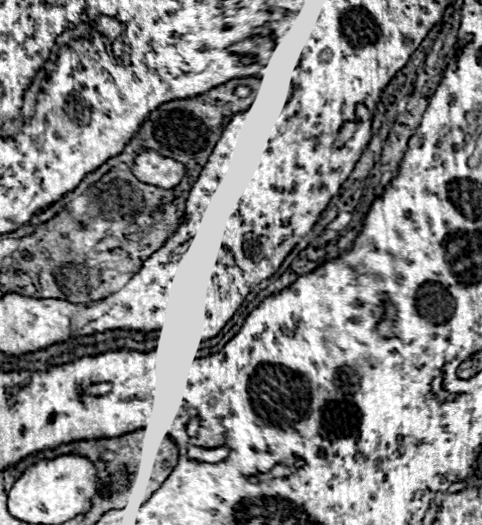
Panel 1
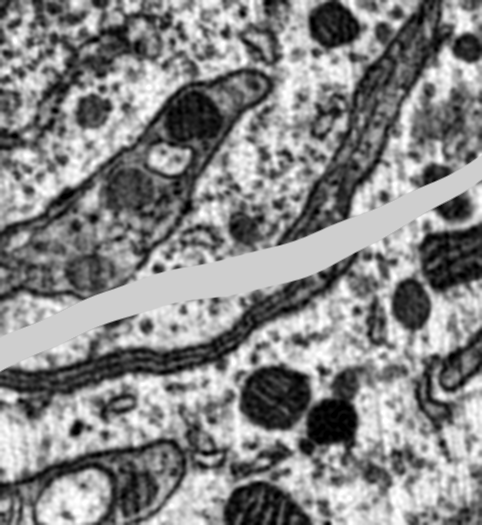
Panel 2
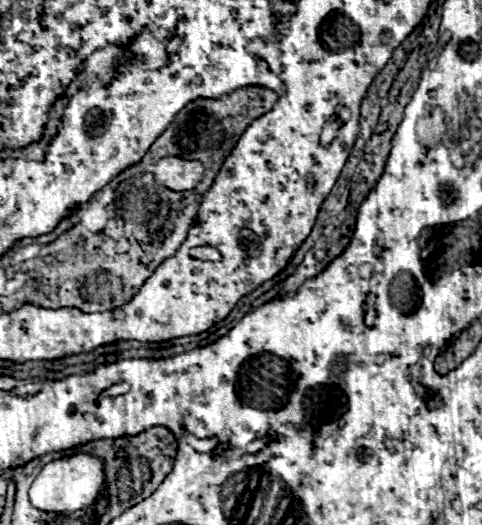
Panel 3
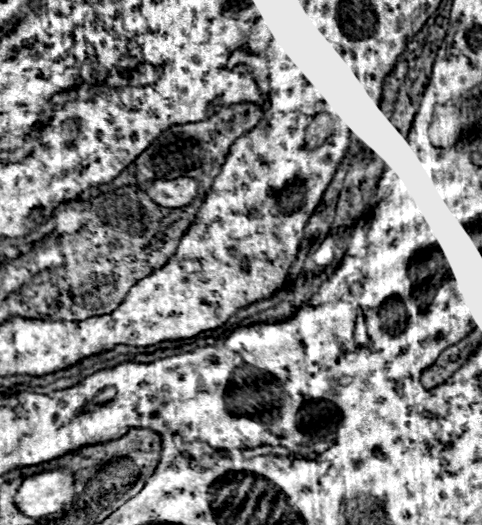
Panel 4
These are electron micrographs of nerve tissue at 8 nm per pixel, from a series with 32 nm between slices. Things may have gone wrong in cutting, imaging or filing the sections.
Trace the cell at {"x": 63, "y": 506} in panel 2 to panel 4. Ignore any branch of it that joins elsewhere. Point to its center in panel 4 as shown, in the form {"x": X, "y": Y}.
{"x": 42, "y": 494}

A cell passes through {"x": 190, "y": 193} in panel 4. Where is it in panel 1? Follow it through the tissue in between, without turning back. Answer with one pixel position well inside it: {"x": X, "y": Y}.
{"x": 165, "y": 172}

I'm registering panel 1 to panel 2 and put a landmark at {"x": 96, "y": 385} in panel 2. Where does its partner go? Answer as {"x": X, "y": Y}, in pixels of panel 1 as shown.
{"x": 76, "y": 369}

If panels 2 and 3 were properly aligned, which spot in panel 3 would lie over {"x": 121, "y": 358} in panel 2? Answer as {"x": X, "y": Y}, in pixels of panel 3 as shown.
{"x": 115, "y": 344}

